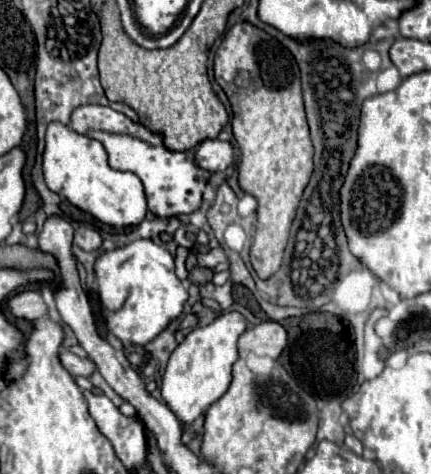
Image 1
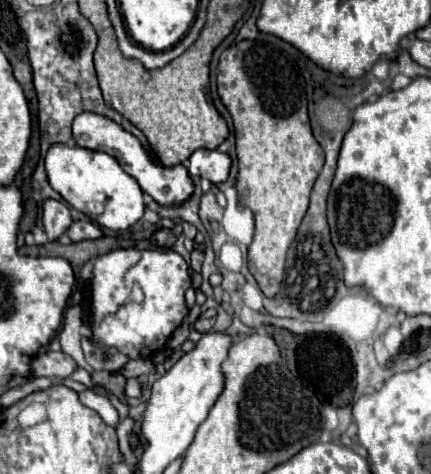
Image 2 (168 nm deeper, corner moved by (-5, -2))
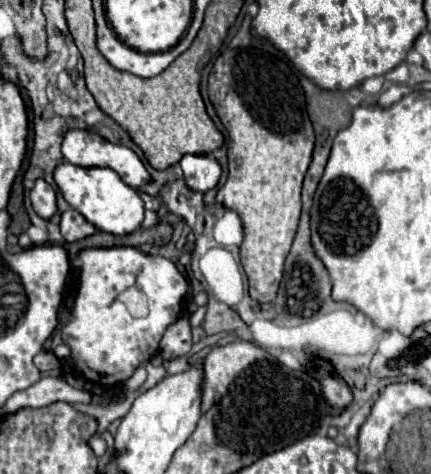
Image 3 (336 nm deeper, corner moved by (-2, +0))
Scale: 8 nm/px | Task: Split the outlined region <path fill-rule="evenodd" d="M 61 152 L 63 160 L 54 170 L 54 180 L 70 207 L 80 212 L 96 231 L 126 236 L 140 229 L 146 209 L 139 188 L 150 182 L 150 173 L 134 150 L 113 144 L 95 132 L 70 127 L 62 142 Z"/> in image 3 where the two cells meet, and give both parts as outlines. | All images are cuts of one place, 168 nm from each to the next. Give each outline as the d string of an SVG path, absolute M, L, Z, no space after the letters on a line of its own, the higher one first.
M70 127L62 142L61 152L63 161L80 168L111 168L131 188L139 190L144 184L150 182L150 173L134 150L113 144L95 132Z
M62 160L54 170L54 180L69 206L80 212L96 231L126 236L140 229L146 211L140 191L125 184L111 168L80 168Z

